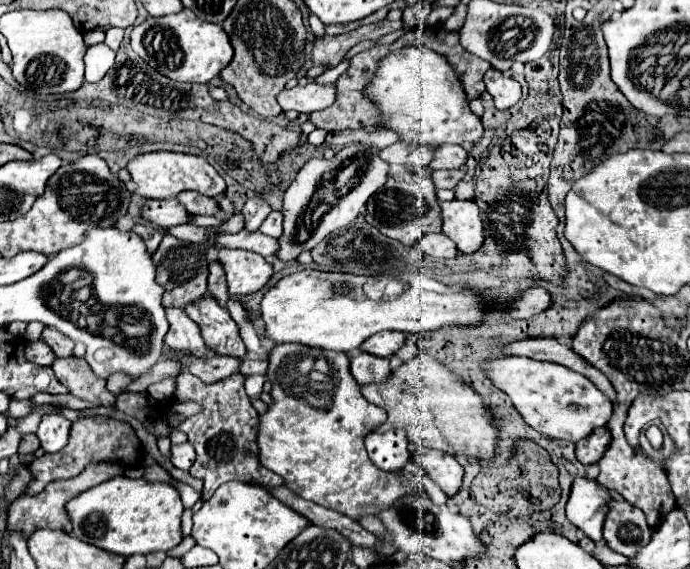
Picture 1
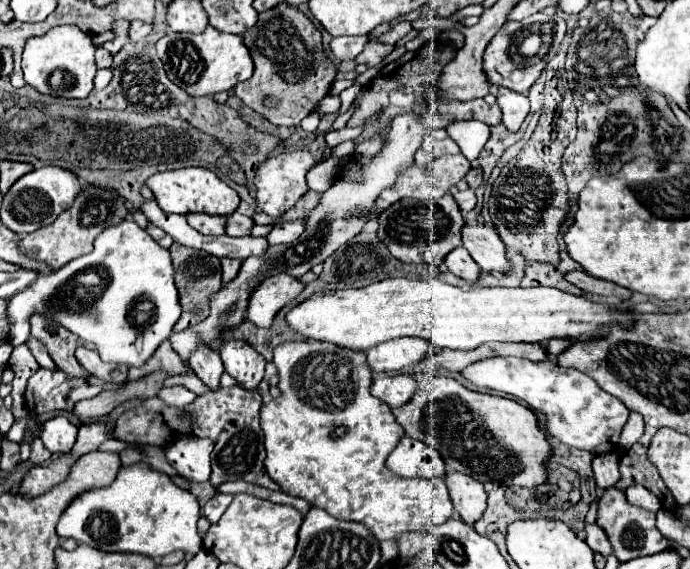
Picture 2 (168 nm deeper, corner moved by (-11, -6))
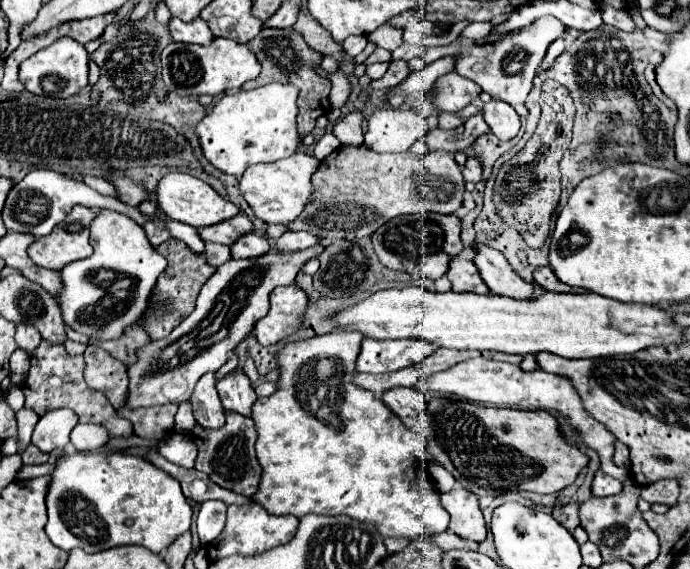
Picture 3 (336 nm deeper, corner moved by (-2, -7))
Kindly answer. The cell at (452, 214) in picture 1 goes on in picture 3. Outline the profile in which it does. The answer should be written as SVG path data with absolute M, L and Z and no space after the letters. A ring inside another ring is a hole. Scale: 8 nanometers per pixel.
M479 248L479 252L475 252L473 260L493 294L509 296L515 300L533 300L535 298L535 286L527 284L519 276L515 276L515 272L511 272L511 266L507 264L507 260L503 260L501 252L495 252L491 248Z

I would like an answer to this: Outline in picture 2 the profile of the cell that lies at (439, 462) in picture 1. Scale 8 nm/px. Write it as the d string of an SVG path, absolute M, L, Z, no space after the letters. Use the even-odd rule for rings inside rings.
M448 471L444 475L444 483L452 495L452 505L456 513L470 525L478 521L486 509L486 491L482 483L472 479L470 475L456 471Z

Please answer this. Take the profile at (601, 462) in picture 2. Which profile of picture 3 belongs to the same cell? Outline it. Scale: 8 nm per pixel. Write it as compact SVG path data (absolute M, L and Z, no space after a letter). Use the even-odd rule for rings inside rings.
M597 472L595 474L595 480L593 480L593 496L599 496L599 498L605 498L605 496L615 496L623 490L623 484L615 478L611 478L609 474L605 472Z

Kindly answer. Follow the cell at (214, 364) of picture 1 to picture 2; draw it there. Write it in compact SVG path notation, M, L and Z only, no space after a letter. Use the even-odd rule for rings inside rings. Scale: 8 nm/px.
M164 341L158 349L156 349L156 355L152 355L152 359L140 367L140 369L130 369L128 371L128 381L138 381L158 369L164 369L168 375L194 375L192 367L186 365L180 355L172 349L170 341Z

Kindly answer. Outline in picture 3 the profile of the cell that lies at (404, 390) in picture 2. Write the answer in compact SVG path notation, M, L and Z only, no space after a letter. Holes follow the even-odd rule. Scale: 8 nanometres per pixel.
M393 388L383 394L383 400L399 418L419 418L427 412L425 400L419 392L415 392L415 388Z

